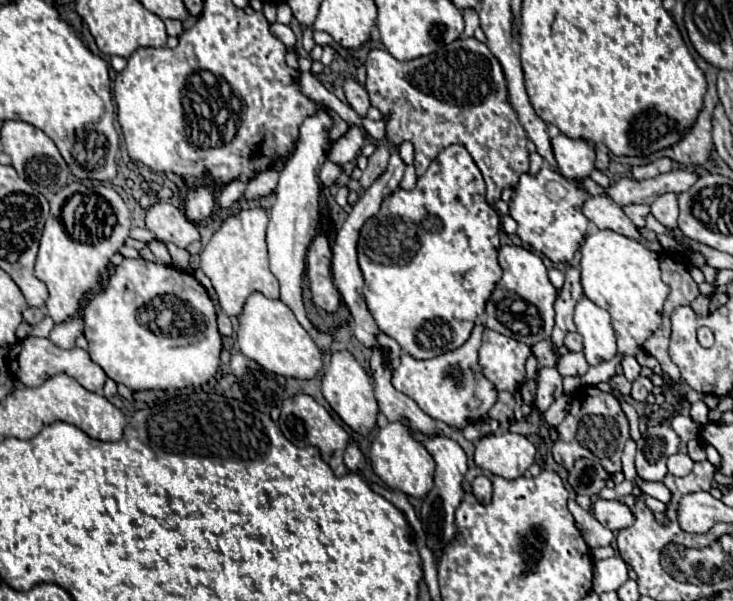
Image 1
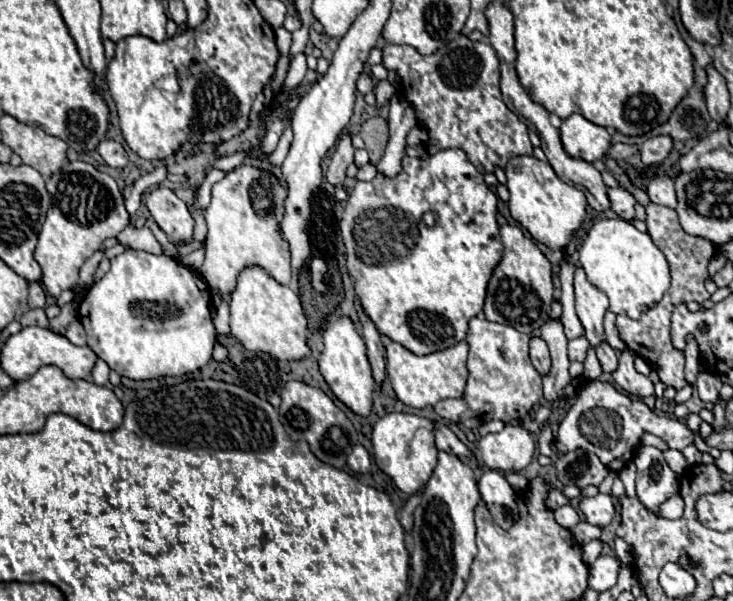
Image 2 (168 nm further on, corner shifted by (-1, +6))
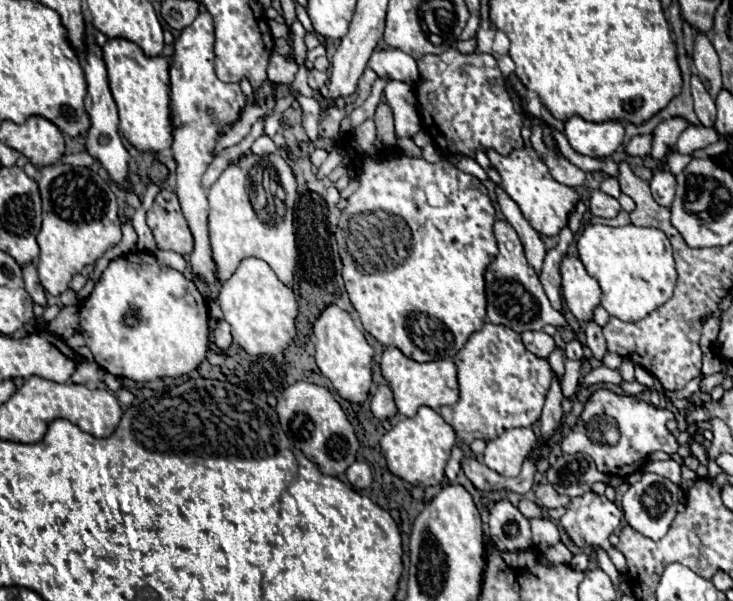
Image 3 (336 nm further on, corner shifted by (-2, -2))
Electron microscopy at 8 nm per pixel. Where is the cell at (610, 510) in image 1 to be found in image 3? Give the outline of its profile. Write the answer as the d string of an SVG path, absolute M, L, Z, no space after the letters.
M588 492L580 498L572 498L566 506L568 512L560 518L560 526L580 548L602 546L610 548L608 536L616 532L622 522L622 510L606 496Z

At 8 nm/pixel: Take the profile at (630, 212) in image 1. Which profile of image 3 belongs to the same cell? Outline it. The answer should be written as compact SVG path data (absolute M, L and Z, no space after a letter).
M594 190L592 192L592 198L590 198L590 212L594 216L600 216L600 218L616 218L620 214L622 206L616 198L600 192L600 190Z

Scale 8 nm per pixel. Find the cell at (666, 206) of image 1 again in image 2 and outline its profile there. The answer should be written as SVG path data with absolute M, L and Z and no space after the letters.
M657 176L657 178L653 178L647 184L647 194L649 194L651 202L655 202L655 204L663 204L663 206L669 206L669 208L677 206L673 180L669 176Z

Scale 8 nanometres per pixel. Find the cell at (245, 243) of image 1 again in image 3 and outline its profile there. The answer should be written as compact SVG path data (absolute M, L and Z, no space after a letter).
M248 154L236 166L228 166L208 192L208 230L212 260L220 282L236 272L240 260L256 256L264 260L282 284L292 284L296 272L296 236L294 236L296 180L288 160L278 154Z

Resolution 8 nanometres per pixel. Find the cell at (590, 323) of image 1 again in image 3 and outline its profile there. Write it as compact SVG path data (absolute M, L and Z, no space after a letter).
M566 256L562 260L562 296L566 300L568 310L584 322L592 320L594 308L600 304L602 292L598 282L574 256Z

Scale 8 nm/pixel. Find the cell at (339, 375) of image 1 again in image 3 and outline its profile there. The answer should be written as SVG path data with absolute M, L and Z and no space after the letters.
M336 304L328 306L320 318L314 322L314 336L316 336L316 364L320 372L332 382L336 392L354 402L362 404L368 398L370 384L372 384L372 346L366 342L364 334L356 328L352 316L338 308Z

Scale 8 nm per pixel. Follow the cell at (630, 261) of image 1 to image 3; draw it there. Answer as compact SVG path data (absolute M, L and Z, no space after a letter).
M594 224L580 232L578 254L588 274L598 280L602 290L602 308L624 322L636 322L660 308L674 294L676 268L672 258L672 246L664 232L656 228L622 226L612 228L606 224Z

